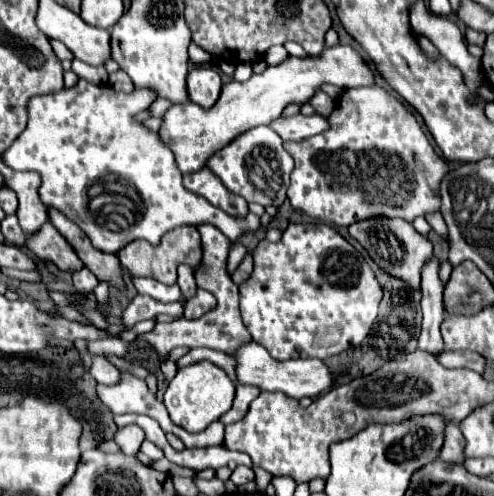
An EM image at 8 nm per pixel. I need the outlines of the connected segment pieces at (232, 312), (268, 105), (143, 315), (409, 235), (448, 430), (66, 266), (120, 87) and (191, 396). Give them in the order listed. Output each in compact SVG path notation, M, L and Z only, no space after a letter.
M199 225L197 229L201 233L201 243L203 243L203 261L201 261L201 267L195 273L195 279L199 283L205 283L205 289L209 289L217 297L219 303L213 311L209 311L201 319L189 321L189 319L181 317L181 319L173 319L169 323L157 323L151 333L139 335L139 339L149 341L161 357L167 357L175 347L187 347L187 349L209 347L209 349L215 349L215 351L231 353L231 351L235 351L235 347L243 347L243 343L251 343L251 335L241 321L237 285L231 281L231 277L225 269L227 267L227 255L229 255L229 249L231 249L231 241L213 225Z
M347 45L329 47L317 57L289 57L285 63L267 67L263 73L253 75L245 83L229 81L227 85L223 85L221 97L217 99L215 107L203 109L191 101L171 105L161 119L159 139L173 151L175 163L181 173L195 173L205 167L207 159L215 151L219 151L219 147L225 147L243 131L257 125L269 125L271 119L279 117L289 103L305 105L321 87L321 83L331 83L341 89L373 85L373 71L365 65L361 55Z
M137 295L129 303L129 307L123 311L123 319L125 319L127 327L133 327L137 321L155 319L161 313L181 317L183 315L183 305L181 303L163 303L163 301L151 299L149 295Z
M371 217L365 221L357 221L349 227L351 237L355 237L363 249L367 249L369 257L383 269L403 279L403 283L419 289L421 283L421 269L427 261L431 261L433 245L427 237L419 235L415 227L403 219L387 219L387 217Z
M447 423L447 427L443 429L443 447L439 451L439 459L443 461L453 461L453 463L463 463L463 447L465 447L465 439L463 433L459 429L457 423Z
M49 221L35 235L27 237L27 247L37 257L45 261L53 261L63 271L77 271L83 267L73 247L63 239L63 235Z
M123 71L111 73L107 83L109 83L115 91L123 91L123 93L131 93L131 91L133 91L133 83L131 83L131 79L127 77L127 73L123 73Z
M199 361L177 371L165 389L165 405L171 419L189 433L199 433L217 421L223 413L231 409L235 397L235 383L227 373L211 361Z

